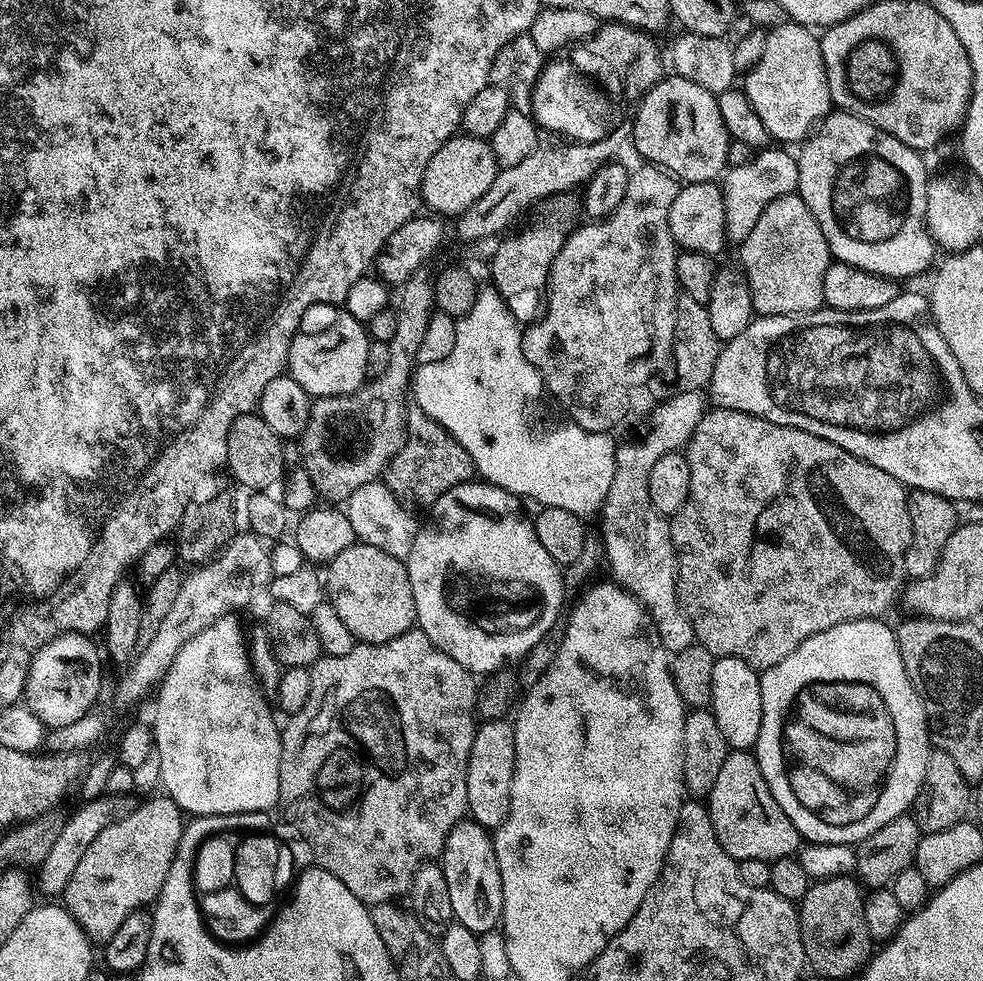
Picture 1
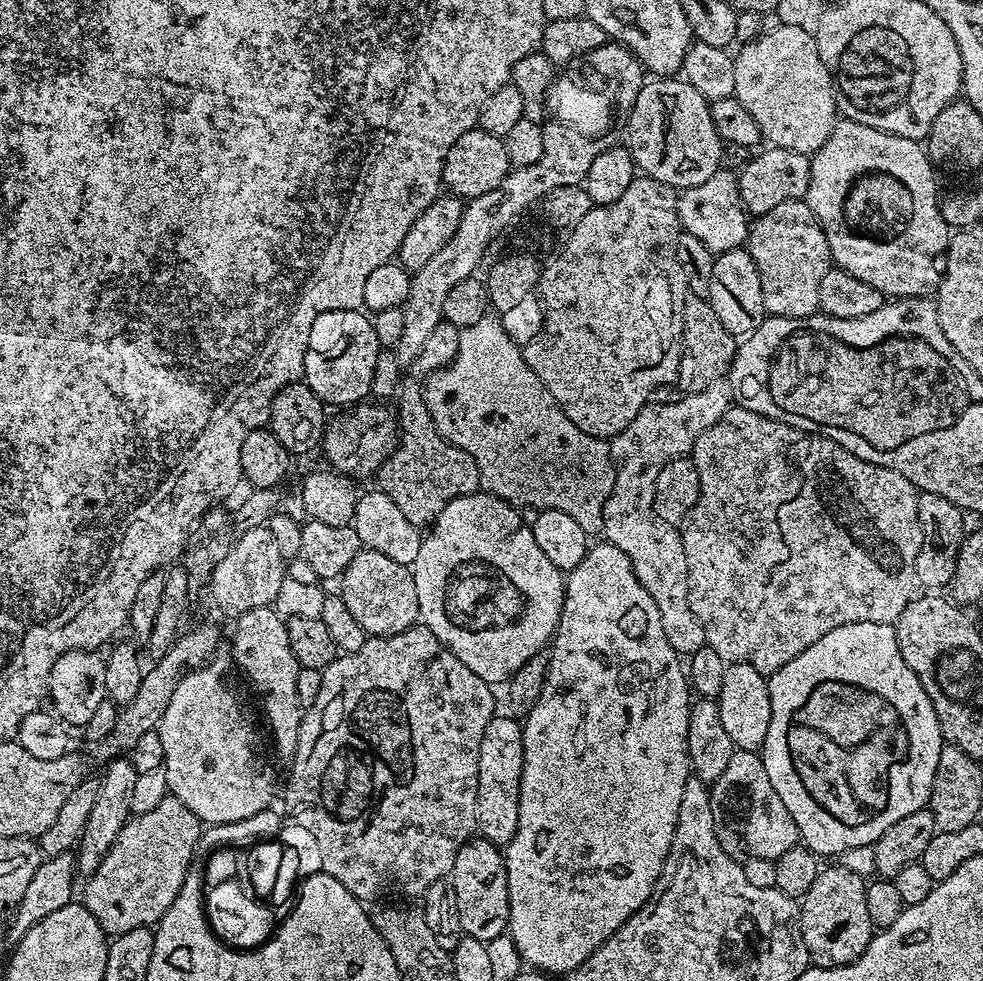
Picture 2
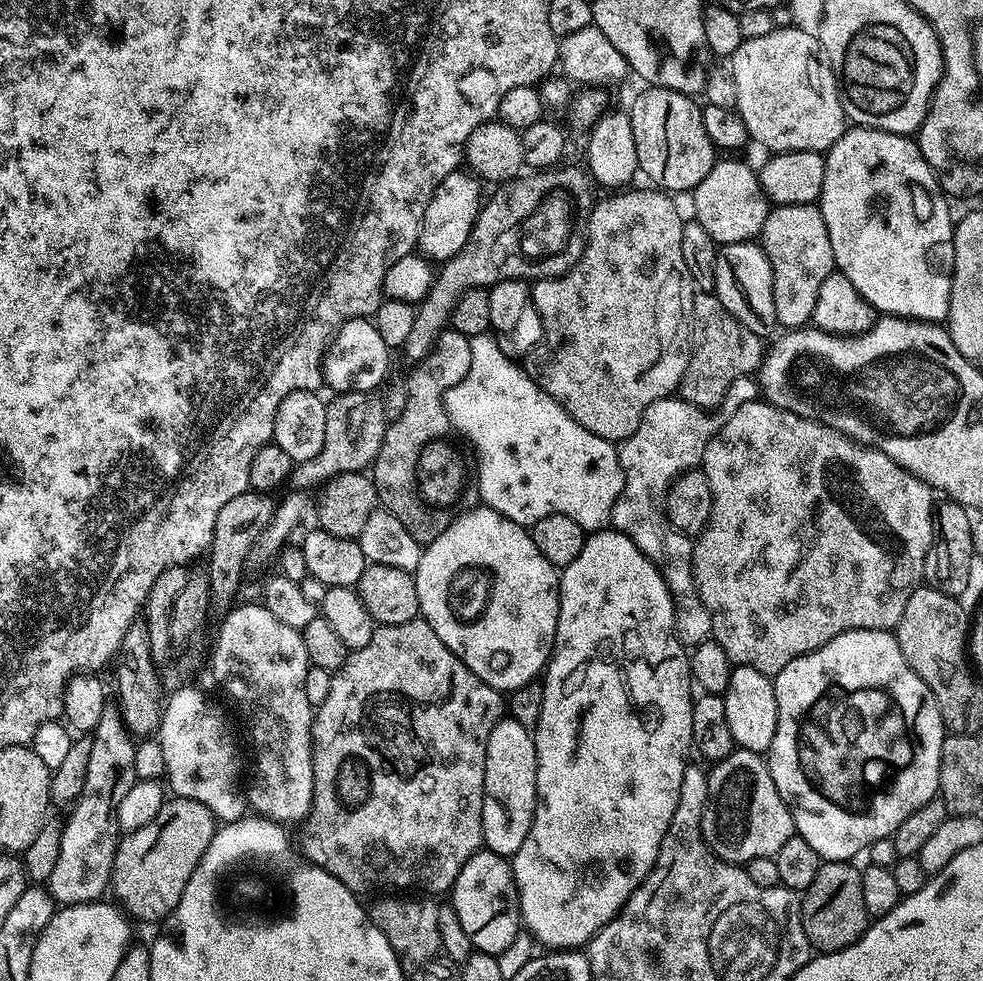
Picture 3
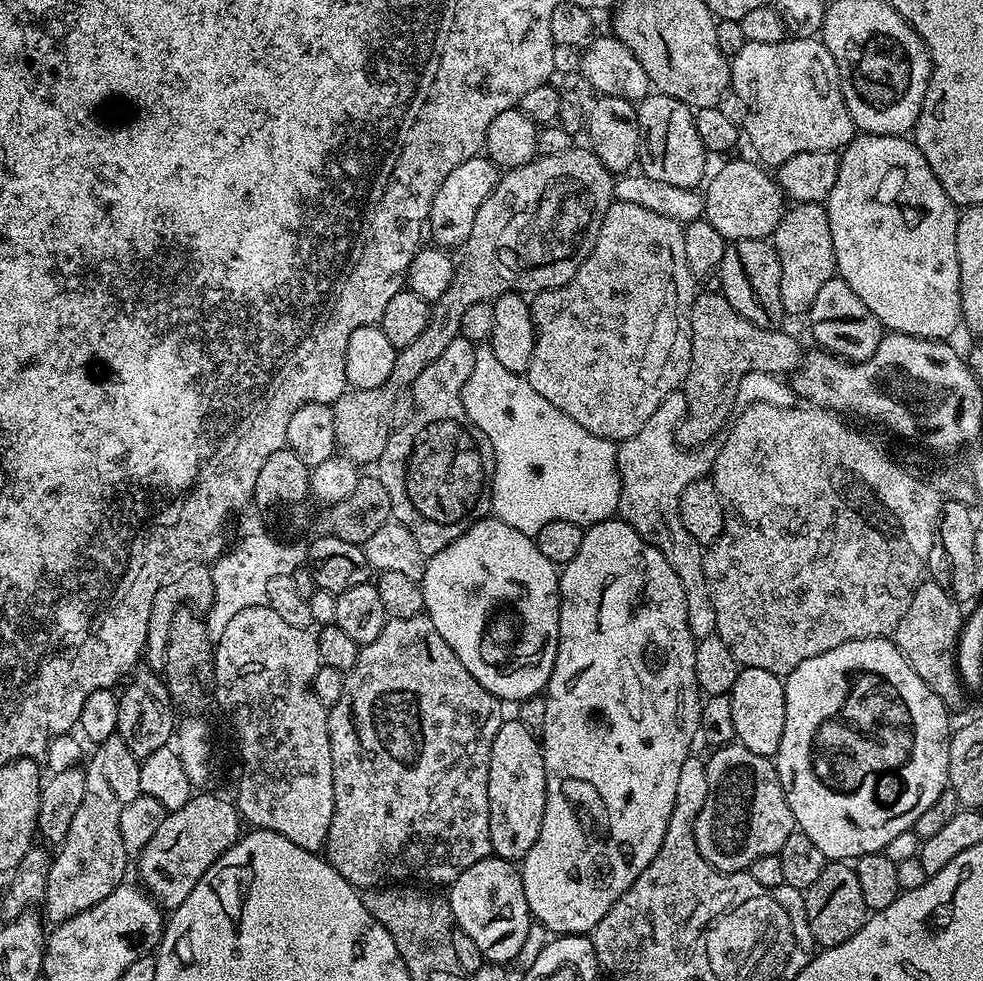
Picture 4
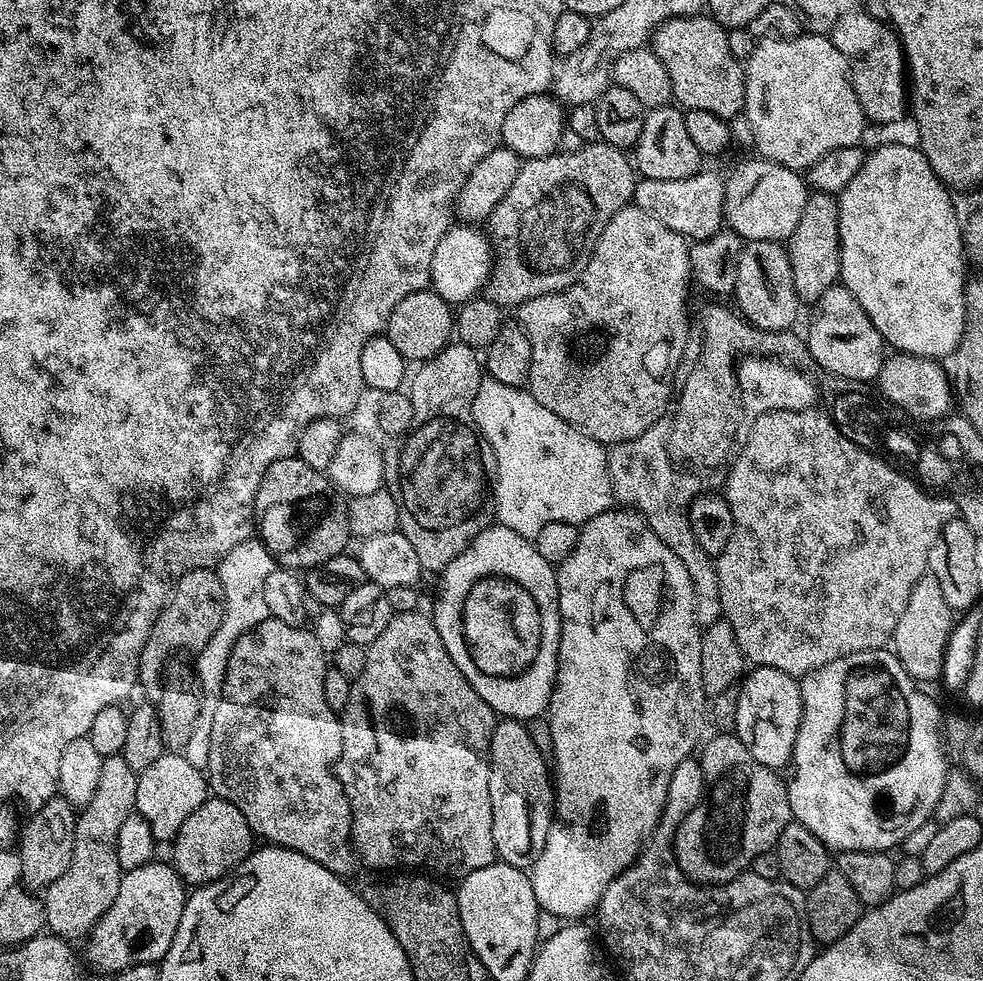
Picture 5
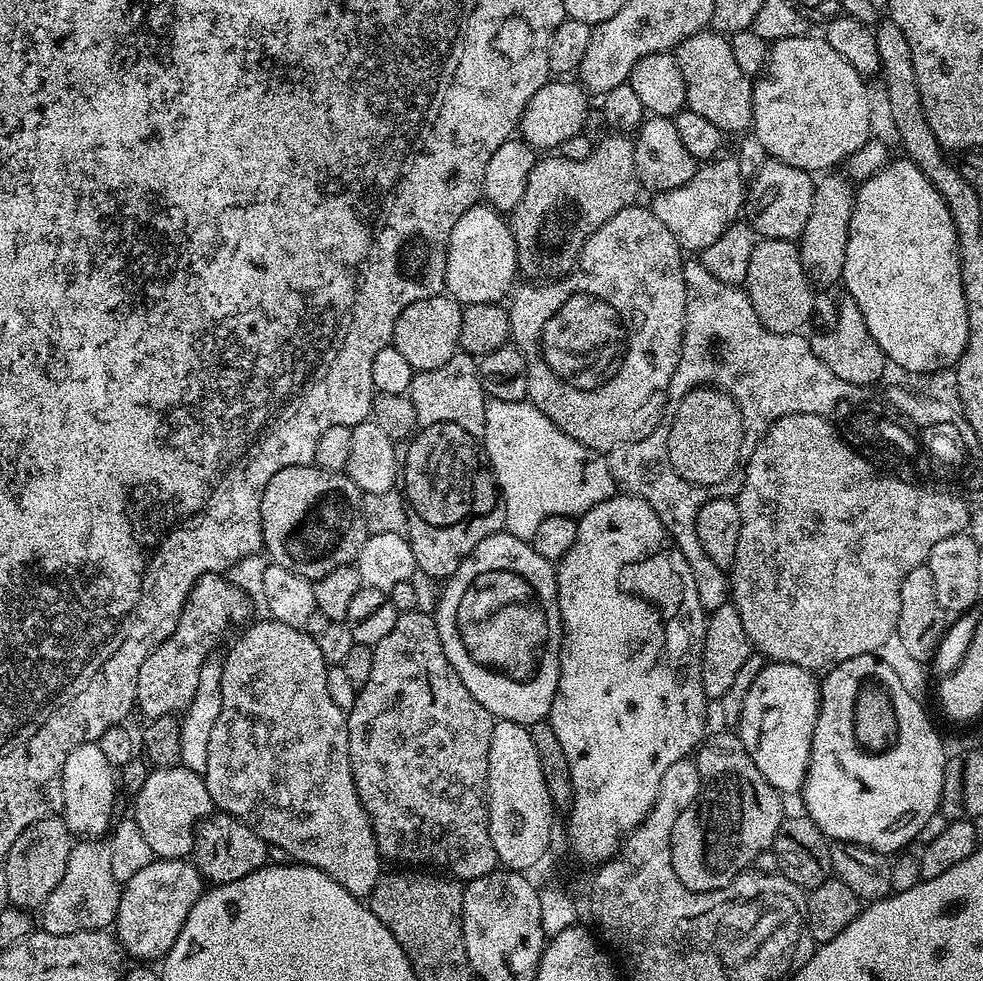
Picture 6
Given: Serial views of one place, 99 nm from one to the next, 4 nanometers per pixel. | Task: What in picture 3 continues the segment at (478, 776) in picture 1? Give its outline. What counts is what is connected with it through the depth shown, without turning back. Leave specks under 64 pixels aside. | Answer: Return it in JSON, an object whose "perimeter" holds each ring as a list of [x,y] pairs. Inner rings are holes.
{"perimeter":[[[501,718],[490,730],[490,742],[486,742],[486,774],[484,775],[484,805],[482,806],[483,847],[487,851],[510,858],[526,842],[526,834],[530,834],[530,826],[534,822],[536,809],[536,741],[533,733],[511,718]]]}

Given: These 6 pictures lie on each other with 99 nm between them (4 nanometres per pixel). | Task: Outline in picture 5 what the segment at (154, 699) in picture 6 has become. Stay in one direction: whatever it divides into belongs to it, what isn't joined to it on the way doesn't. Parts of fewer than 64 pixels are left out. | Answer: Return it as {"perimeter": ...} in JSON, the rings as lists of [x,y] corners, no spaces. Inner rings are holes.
{"perimeter":[[[195,568],[182,574],[182,578],[175,581],[168,603],[158,614],[152,629],[148,631],[146,646],[140,655],[139,687],[144,687],[152,694],[159,693],[166,665],[175,657],[172,655],[184,651],[195,654],[204,648],[206,642],[210,642],[210,637],[214,635],[214,630],[218,630],[218,622],[222,622],[223,613],[222,582],[212,568]]]}

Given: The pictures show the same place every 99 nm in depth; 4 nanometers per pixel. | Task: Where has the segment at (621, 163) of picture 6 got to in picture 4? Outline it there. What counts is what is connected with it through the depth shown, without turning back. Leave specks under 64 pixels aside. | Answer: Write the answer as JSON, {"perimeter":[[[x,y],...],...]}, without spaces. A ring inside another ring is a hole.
{"perimeter":[[[573,146],[562,154],[537,155],[529,164],[509,168],[501,175],[486,202],[478,206],[478,215],[474,218],[470,238],[462,245],[464,257],[455,265],[450,286],[446,286],[446,292],[440,298],[431,301],[426,330],[422,330],[422,334],[418,334],[418,338],[414,338],[410,346],[397,351],[394,370],[390,370],[390,378],[386,378],[382,386],[346,390],[330,406],[334,414],[337,453],[341,457],[357,466],[379,461],[388,441],[388,411],[392,409],[394,398],[398,398],[400,392],[409,391],[418,374],[422,374],[422,370],[426,370],[426,366],[430,366],[430,362],[434,362],[434,358],[438,358],[438,354],[442,354],[442,350],[446,350],[446,346],[450,346],[450,342],[454,342],[454,338],[460,335],[462,317],[466,314],[466,309],[474,306],[474,302],[491,304],[507,292],[535,294],[551,288],[561,288],[566,286],[566,282],[570,282],[570,278],[574,278],[574,274],[578,274],[582,262],[586,262],[590,250],[594,250],[602,218],[606,218],[606,210],[614,202],[614,173],[602,166],[591,147],[583,147]]]}

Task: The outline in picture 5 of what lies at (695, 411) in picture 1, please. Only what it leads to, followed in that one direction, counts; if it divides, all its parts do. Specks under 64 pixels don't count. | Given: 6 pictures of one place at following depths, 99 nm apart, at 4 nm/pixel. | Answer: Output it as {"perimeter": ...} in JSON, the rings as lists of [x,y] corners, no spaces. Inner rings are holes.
{"perimeter":[[[661,418],[650,426],[650,430],[638,434],[638,438],[611,445],[608,448],[608,473],[613,497],[619,503],[621,500],[625,509],[639,514],[650,530],[654,530],[654,534],[678,554],[682,566],[686,566],[686,574],[690,574],[694,586],[694,618],[701,626],[707,626],[722,619],[724,611],[722,598],[718,598],[718,574],[713,557],[698,546],[698,538],[694,538],[694,530],[690,530],[688,521],[688,508],[702,485],[691,480],[687,476],[689,473],[677,467],[668,455],[668,431],[671,428],[671,419]]]}

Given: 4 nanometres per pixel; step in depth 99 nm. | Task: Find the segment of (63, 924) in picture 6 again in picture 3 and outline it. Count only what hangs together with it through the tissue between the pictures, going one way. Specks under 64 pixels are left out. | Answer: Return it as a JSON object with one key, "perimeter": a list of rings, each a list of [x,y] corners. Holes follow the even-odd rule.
{"perimeter":[[[108,700],[105,701],[102,710],[102,718],[98,718],[98,726],[94,730],[94,735],[92,736],[92,745],[90,746],[90,763],[86,770],[86,786],[82,786],[82,794],[76,799],[76,801],[71,805],[70,811],[72,814],[69,816],[68,821],[62,825],[61,836],[61,849],[58,855],[58,864],[54,867],[54,872],[50,874],[48,880],[46,881],[46,887],[52,894],[52,899],[56,901],[57,905],[63,906],[65,904],[91,904],[93,902],[99,901],[100,896],[103,892],[107,893],[109,891],[110,885],[112,883],[112,867],[114,866],[114,858],[116,857],[116,851],[120,845],[121,831],[120,823],[118,822],[118,806],[122,802],[122,798],[126,798],[126,793],[130,791],[130,786],[134,786],[137,782],[136,771],[134,770],[134,750],[136,749],[137,741],[134,739],[131,732],[124,724],[124,719],[122,718],[121,708],[119,701]]]}

